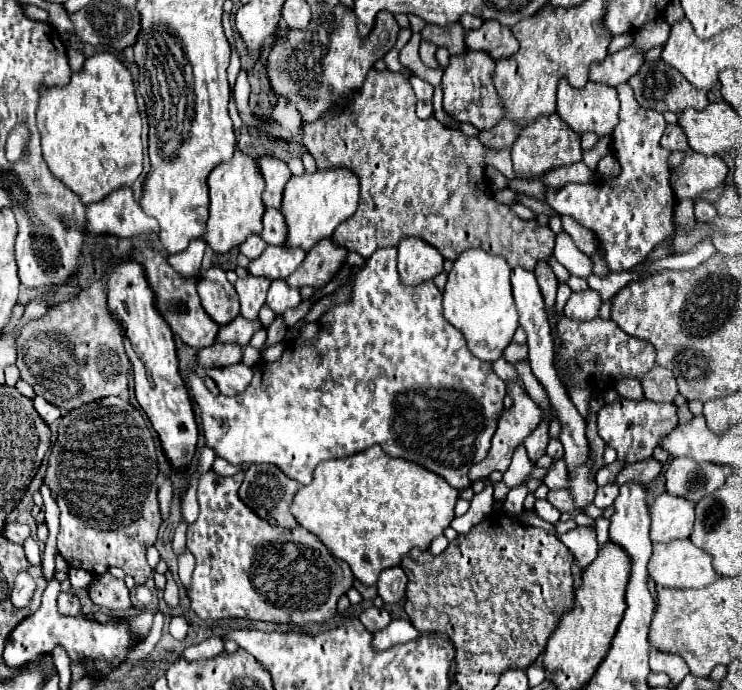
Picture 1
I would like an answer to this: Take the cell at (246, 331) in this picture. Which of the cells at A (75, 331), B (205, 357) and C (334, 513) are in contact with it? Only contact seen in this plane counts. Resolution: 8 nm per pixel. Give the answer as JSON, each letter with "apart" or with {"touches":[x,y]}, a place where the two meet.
{"A":"apart","B":{"touches":[230,342]},"C":"apart"}

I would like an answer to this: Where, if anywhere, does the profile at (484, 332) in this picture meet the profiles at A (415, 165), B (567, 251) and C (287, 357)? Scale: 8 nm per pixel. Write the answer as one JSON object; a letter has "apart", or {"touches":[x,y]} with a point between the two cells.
{"A":{"touches":[487,252]},"B":"apart","C":{"touches":[460,331]}}

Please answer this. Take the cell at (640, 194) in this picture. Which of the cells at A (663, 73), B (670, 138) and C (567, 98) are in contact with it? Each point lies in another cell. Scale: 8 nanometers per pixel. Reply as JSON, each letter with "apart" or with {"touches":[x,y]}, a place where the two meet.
{"A":{"touches":[638,102]},"B":{"touches":[660,140]},"C":{"touches":[618,110]}}

